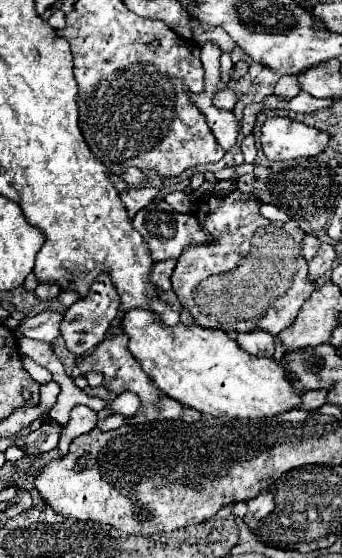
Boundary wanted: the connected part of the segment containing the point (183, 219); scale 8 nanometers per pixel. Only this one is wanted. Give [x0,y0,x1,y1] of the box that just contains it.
[132,200,212,262]

